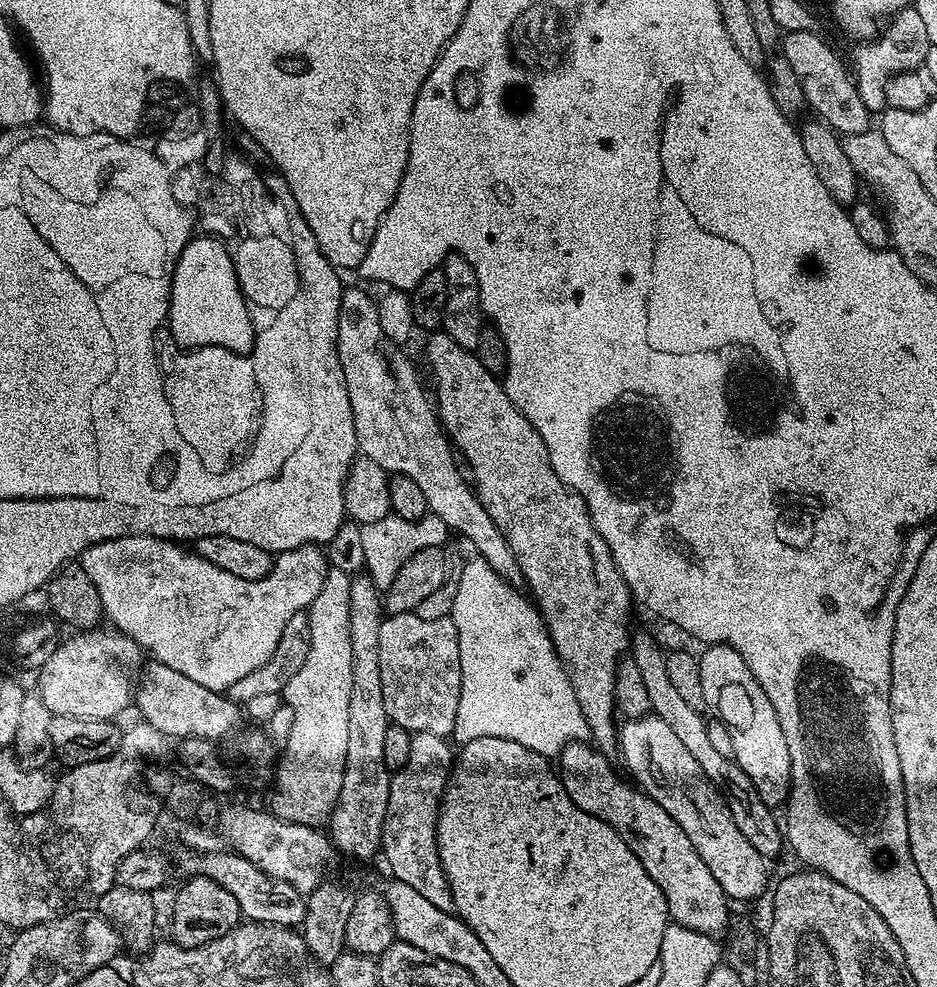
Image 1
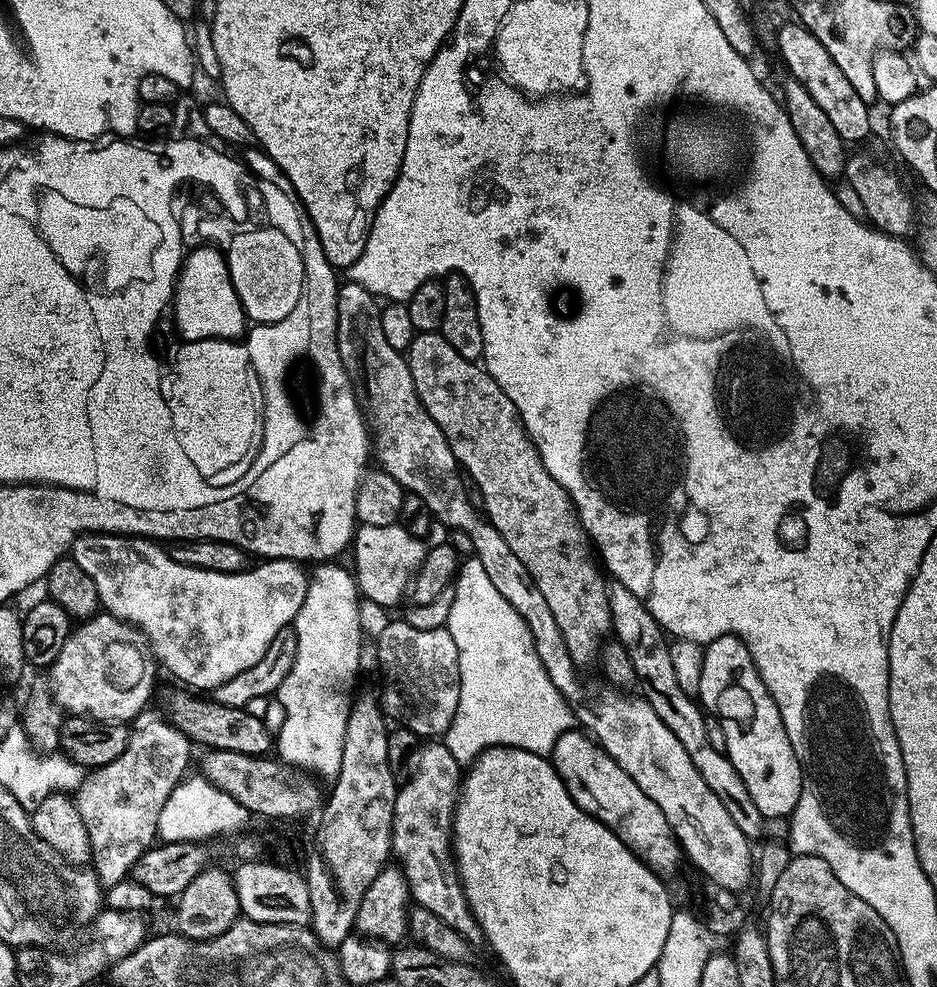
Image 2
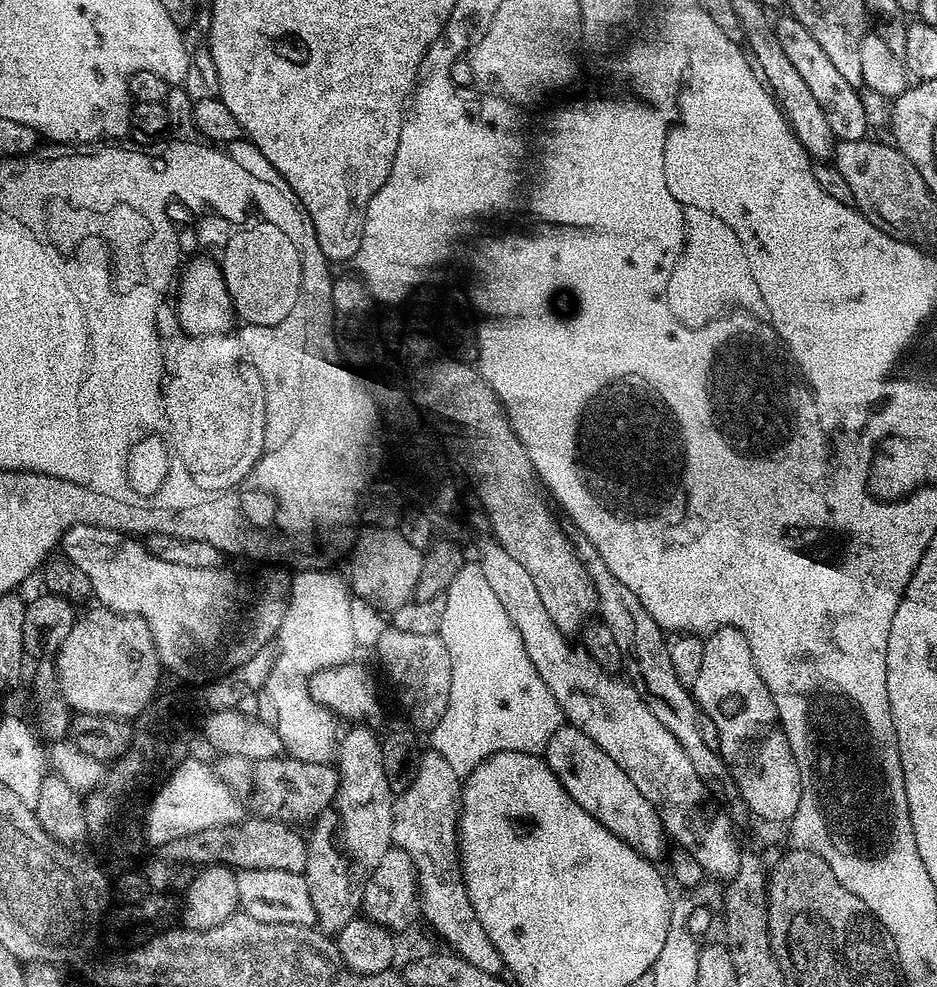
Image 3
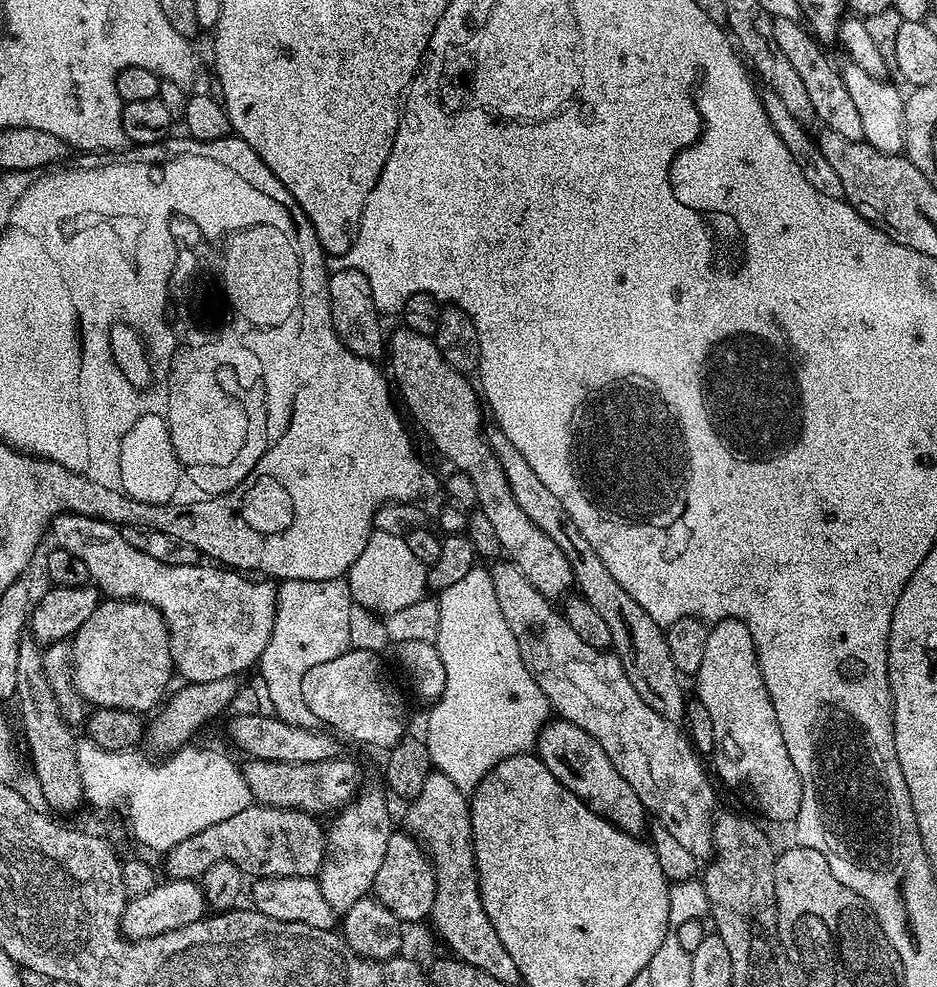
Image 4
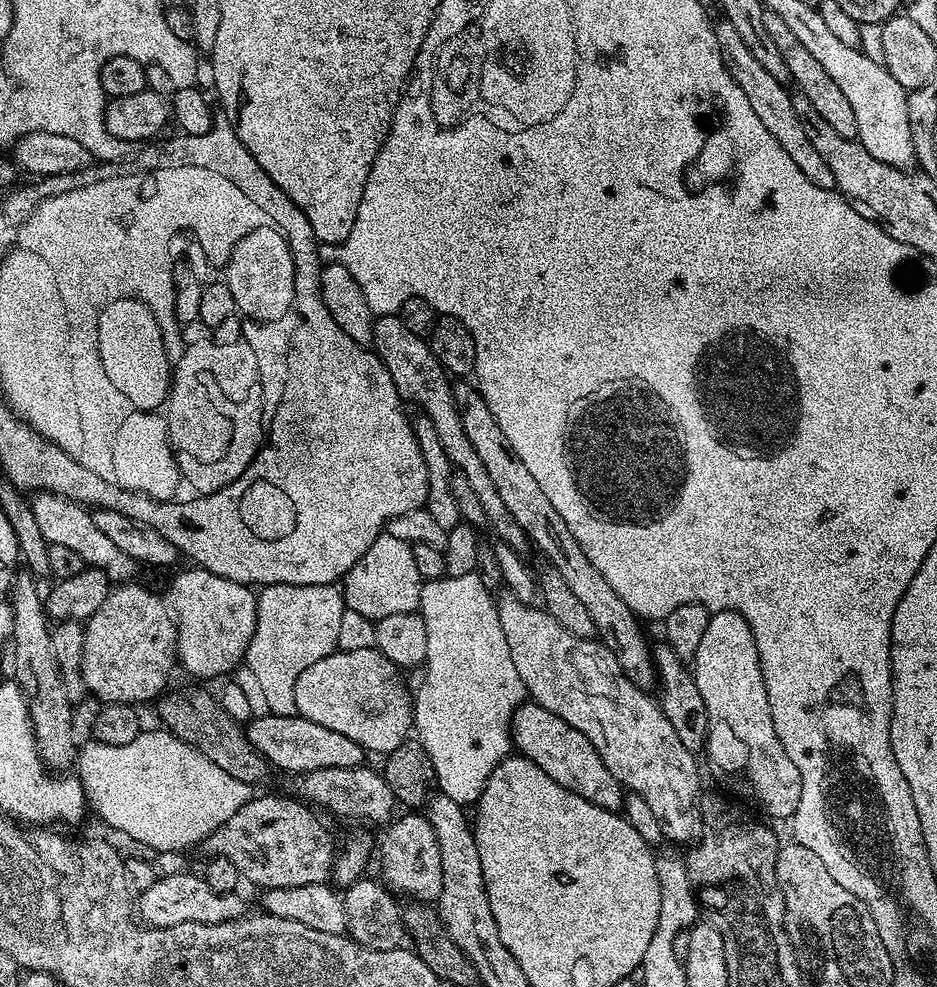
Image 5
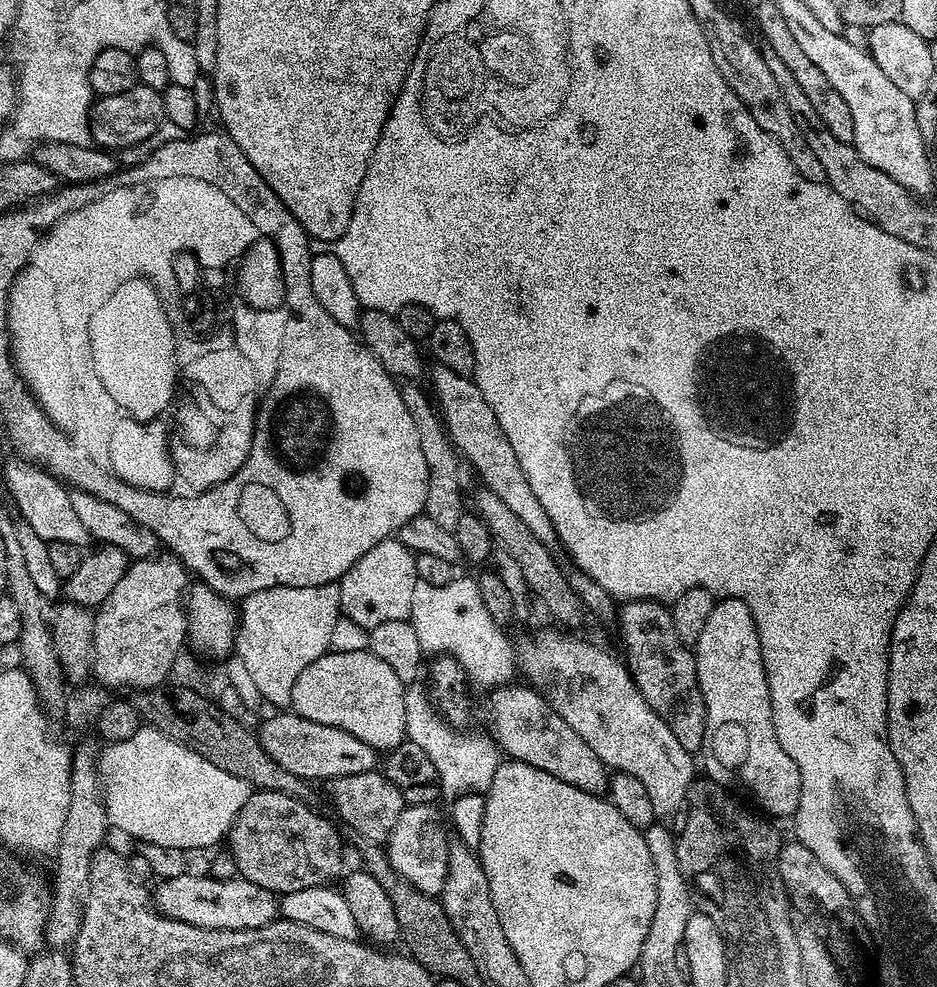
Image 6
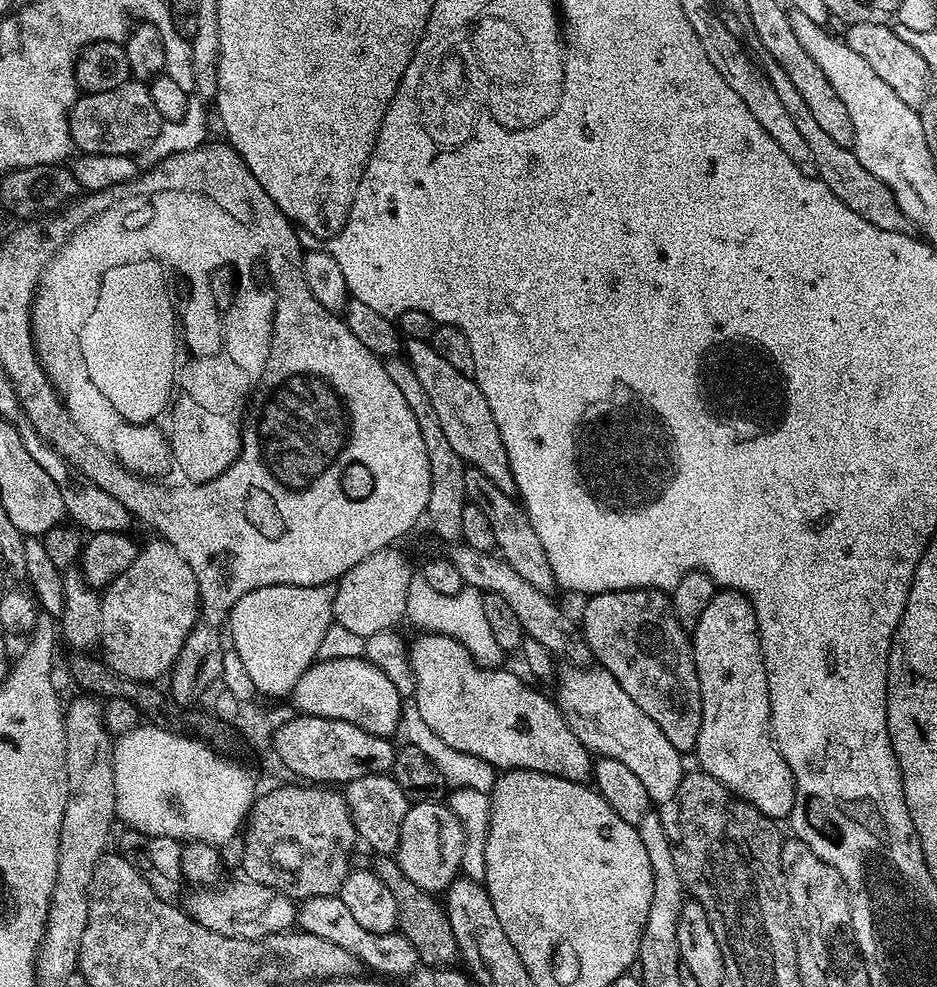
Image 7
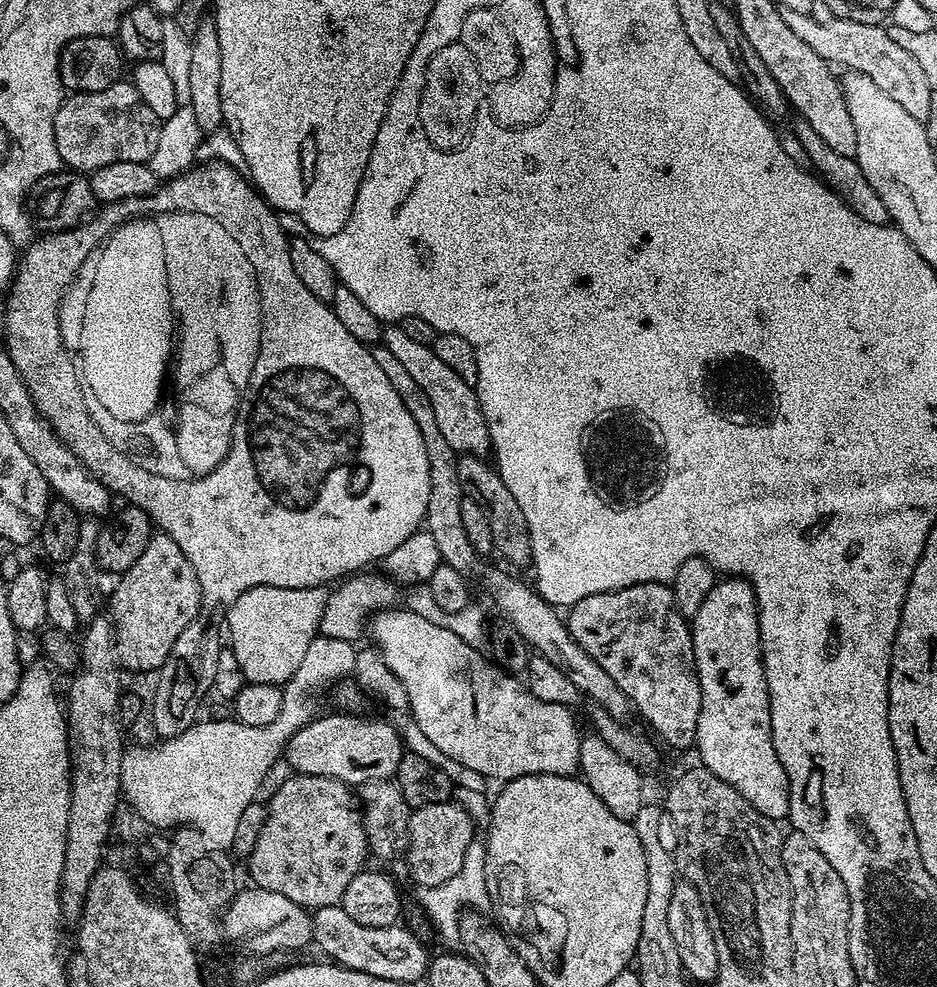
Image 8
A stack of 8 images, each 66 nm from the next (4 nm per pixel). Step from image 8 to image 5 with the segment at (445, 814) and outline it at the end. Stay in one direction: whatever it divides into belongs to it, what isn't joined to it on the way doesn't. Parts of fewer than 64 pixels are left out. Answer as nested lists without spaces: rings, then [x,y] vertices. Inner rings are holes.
[[[397,815],[383,829],[384,837],[378,840],[378,860],[380,856],[380,868],[384,871],[383,883],[393,893],[401,897],[409,896],[407,899],[412,902],[439,901],[442,894],[442,854],[438,838],[434,838],[434,826],[430,826],[427,815],[404,815],[408,816]]]

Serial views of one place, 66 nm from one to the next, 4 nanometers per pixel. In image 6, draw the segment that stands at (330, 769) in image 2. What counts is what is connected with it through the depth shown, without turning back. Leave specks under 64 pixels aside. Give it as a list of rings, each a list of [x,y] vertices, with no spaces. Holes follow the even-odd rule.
[[[339,583],[301,588],[280,584],[277,588],[258,590],[254,594],[243,597],[238,608],[234,652],[235,655],[242,657],[243,664],[250,670],[264,702],[277,704],[275,707],[280,710],[287,709],[291,705],[291,691],[297,674],[329,651],[330,634],[334,634],[334,626],[341,616]]]

